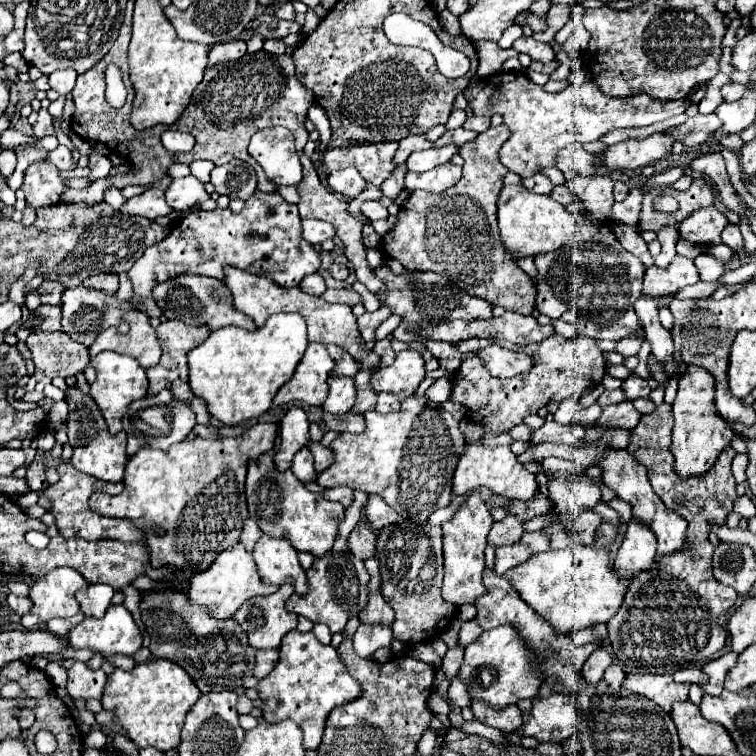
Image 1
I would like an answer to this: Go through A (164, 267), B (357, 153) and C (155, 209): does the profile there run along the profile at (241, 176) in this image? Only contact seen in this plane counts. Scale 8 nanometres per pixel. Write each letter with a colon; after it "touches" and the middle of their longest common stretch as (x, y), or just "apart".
A: touches (251, 194)
B: apart
C: apart

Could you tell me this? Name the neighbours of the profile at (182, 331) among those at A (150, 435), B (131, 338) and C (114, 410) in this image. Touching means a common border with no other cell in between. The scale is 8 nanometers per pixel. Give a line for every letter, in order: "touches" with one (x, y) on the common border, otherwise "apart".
A: touches (177, 398)
B: touches (160, 348)
C: touches (147, 381)

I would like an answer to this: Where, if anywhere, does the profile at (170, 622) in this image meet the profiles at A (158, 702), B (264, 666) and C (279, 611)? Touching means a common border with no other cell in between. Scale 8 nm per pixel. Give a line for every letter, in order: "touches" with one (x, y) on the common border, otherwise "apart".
A: touches (184, 670)
B: touches (254, 663)
C: touches (245, 633)

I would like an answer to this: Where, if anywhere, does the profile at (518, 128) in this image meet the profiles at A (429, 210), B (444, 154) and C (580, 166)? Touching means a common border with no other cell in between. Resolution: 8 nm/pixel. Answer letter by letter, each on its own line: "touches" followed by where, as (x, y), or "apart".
A: touches (502, 145)
B: apart
C: touches (564, 147)

